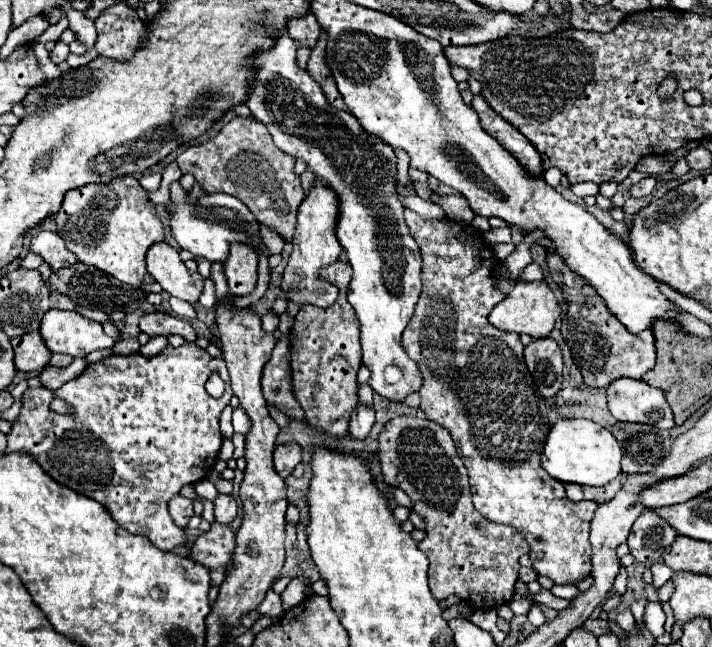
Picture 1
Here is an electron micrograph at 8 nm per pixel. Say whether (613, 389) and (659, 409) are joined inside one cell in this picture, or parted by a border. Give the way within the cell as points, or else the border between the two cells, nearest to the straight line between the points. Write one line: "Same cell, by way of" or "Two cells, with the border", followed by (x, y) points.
Same cell, by way of (647, 392)

